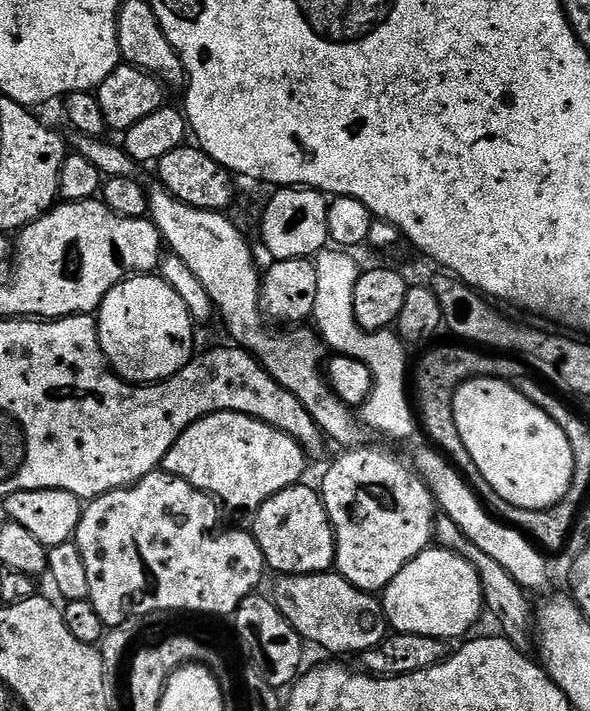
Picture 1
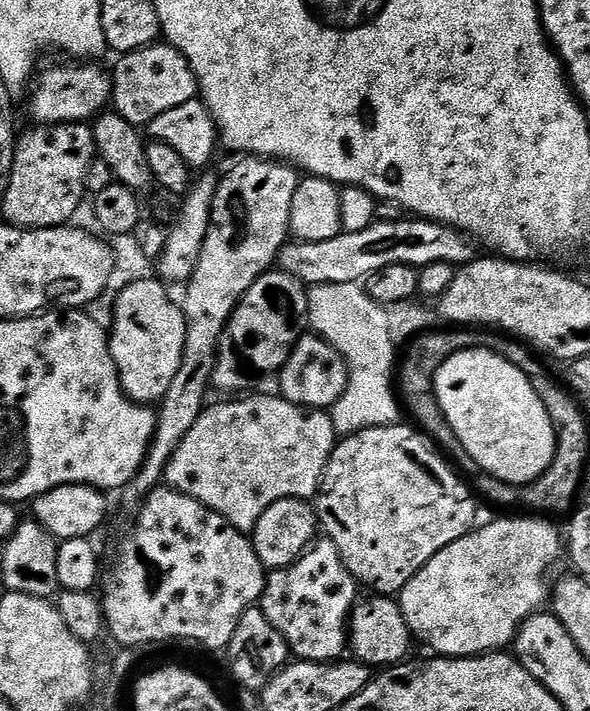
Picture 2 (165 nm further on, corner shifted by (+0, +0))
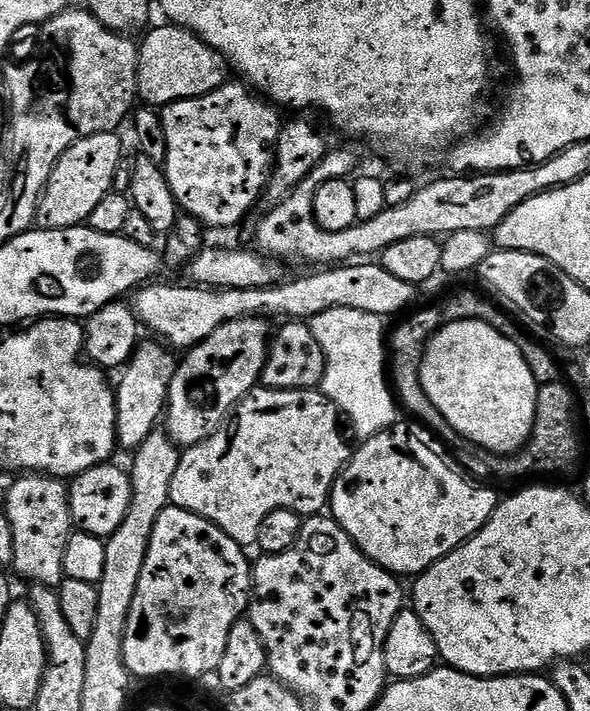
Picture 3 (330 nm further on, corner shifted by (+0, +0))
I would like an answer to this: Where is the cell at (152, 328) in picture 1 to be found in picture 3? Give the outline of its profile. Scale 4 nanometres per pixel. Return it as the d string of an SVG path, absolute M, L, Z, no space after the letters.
M148 338L137 344L136 352L126 367L119 373L120 385L115 385L116 394L116 439L121 449L135 450L161 423L168 403L168 391L176 372L177 357L172 357L163 343Z

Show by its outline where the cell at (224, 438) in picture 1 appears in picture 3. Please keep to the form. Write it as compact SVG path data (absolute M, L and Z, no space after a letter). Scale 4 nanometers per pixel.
M263 386L253 388L236 405L234 415L231 419L221 426L210 439L205 440L202 444L193 444L183 449L180 461L178 462L178 470L174 473L174 482L170 482L171 507L190 510L194 514L198 514L202 518L214 522L214 526L218 526L223 532L230 534L230 538L234 538L234 542L238 542L241 546L249 546L248 544L255 545L259 541L262 522L266 522L266 518L270 514L274 514L274 510L297 512L302 518L321 515L329 507L332 488L336 485L336 480L340 476L340 473L344 471L350 459L350 447L348 448L343 434L340 433L340 420L342 424L340 409L324 395L323 391L282 390L281 388L265 388Z

